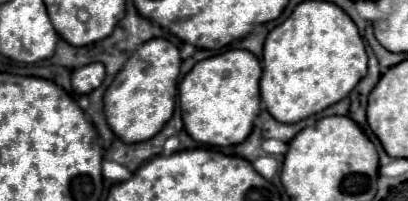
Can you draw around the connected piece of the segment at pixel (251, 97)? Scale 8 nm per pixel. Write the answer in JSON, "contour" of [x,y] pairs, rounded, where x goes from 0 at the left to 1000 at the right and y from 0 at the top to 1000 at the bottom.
{"contour":[[[551,249],[483,308],[439,418],[439,537],[458,667],[512,726],[591,716],[640,547],[640,318],[610,249]]]}

